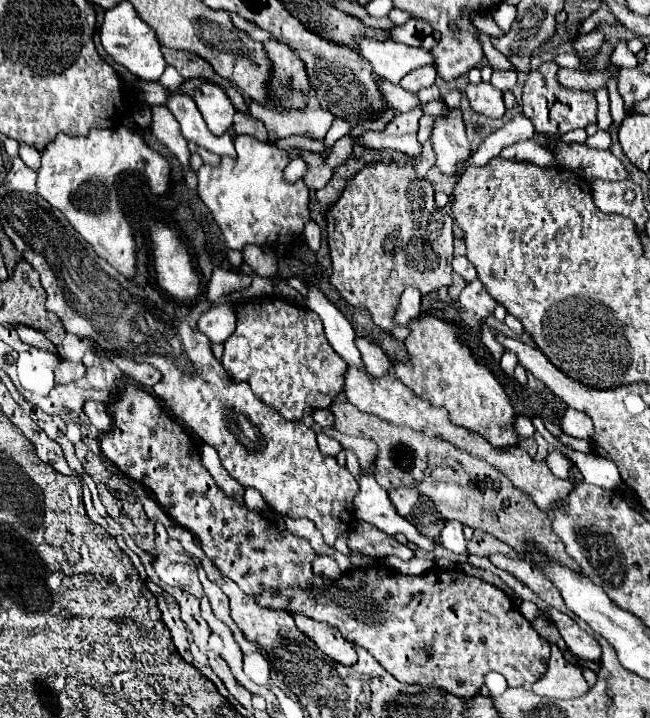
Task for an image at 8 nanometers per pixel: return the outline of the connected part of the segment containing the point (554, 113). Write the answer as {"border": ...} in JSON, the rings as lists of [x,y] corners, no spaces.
{"border":[[[545,62],[537,70],[531,70],[523,86],[523,114],[533,122],[539,134],[561,136],[575,128],[585,128],[597,122],[597,100],[589,92],[569,90],[557,82],[559,66],[555,62]]]}

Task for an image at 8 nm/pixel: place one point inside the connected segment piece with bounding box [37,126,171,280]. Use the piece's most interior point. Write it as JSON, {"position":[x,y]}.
{"position":[80,175]}

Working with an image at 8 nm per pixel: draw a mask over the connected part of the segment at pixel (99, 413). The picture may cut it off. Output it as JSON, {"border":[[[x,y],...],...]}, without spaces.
{"border":[[[87,400],[87,402],[83,404],[83,412],[87,414],[87,418],[91,420],[91,424],[93,424],[99,432],[107,432],[107,430],[111,430],[113,422],[111,422],[111,416],[109,416],[105,404]]]}

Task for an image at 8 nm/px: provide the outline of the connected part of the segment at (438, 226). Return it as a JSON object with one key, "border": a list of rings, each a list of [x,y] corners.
{"border":[[[373,160],[365,164],[351,180],[347,180],[339,200],[327,210],[327,232],[329,250],[333,260],[331,284],[337,292],[351,304],[363,306],[371,312],[373,322],[391,332],[397,340],[407,338],[407,328],[393,326],[393,312],[397,308],[399,296],[405,288],[413,286],[421,294],[439,290],[441,286],[451,286],[451,260],[453,260],[453,232],[451,216],[435,204],[435,190],[427,178],[417,178],[411,160]]]}

